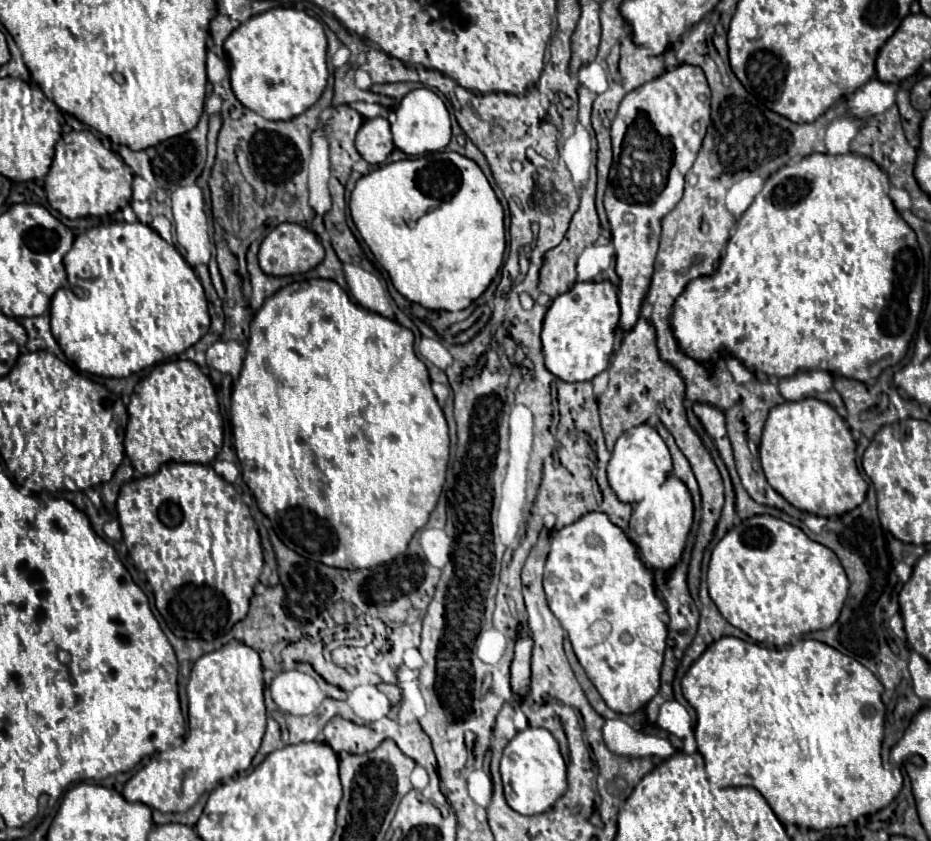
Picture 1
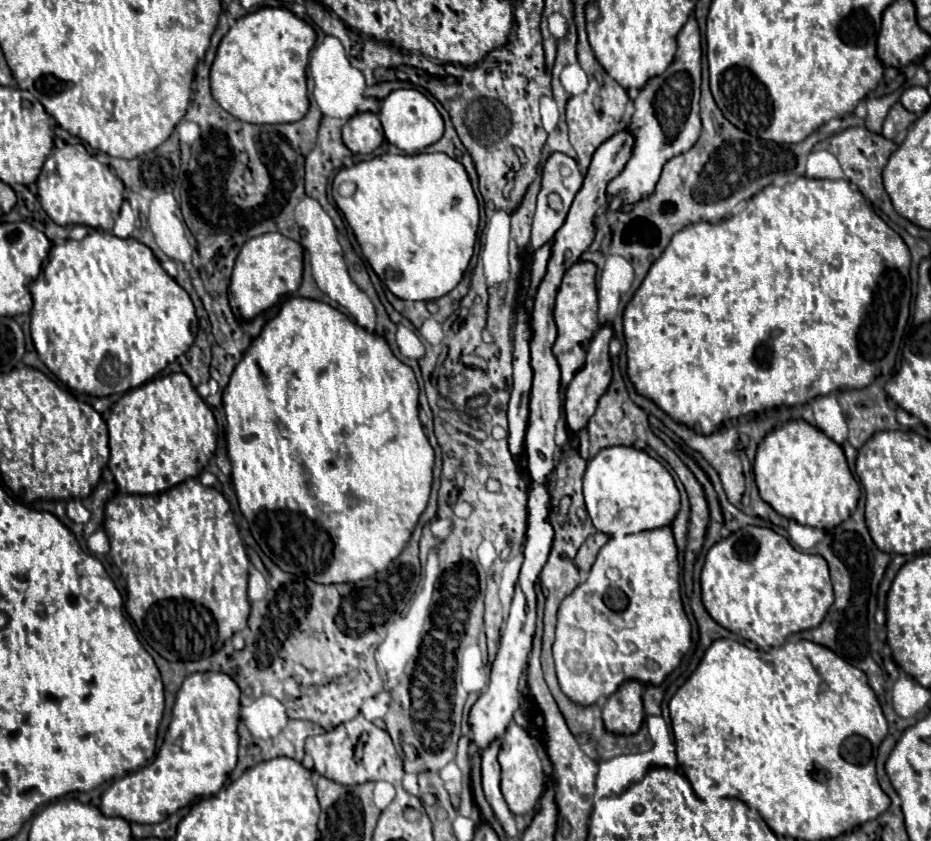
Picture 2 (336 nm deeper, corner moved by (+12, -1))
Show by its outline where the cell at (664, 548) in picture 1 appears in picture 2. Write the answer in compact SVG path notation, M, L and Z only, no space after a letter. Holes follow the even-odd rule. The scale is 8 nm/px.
M662 527L656 531L610 539L600 549L588 579L580 583L570 595L566 595L558 607L552 655L562 693L572 703L590 707L600 699L614 695L624 681L660 685L680 665L682 657L690 649L690 643L690 621L680 599L680 565L676 557L676 543L670 527ZM610 587L622 589L628 597L628 607L624 611L612 611L604 603L604 595ZM578 629L584 633L584 641L578 641Z

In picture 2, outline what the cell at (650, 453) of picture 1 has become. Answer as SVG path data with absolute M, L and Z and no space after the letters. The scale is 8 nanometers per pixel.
M634 447L602 449L588 463L582 481L586 511L596 531L610 535L610 538L618 539L624 535L672 525L680 509L680 493L672 475L662 463Z

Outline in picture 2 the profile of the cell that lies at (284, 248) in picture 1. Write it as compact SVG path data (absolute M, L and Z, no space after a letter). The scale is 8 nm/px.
M264 233L248 239L236 257L228 289L228 299L235 317L252 321L262 311L274 307L284 295L296 293L302 283L302 255L302 245L282 233Z

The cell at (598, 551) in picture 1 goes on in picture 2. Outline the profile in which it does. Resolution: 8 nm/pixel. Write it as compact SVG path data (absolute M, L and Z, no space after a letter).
M626 681L614 695L604 701L602 707L604 729L612 735L634 735L644 723L642 709L642 685L638 681Z

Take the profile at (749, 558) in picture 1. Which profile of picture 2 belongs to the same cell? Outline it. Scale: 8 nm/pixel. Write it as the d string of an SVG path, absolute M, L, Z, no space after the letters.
M744 527L718 541L706 555L700 583L702 603L712 619L766 649L792 633L818 627L834 603L824 559L794 549L788 539L766 527Z

